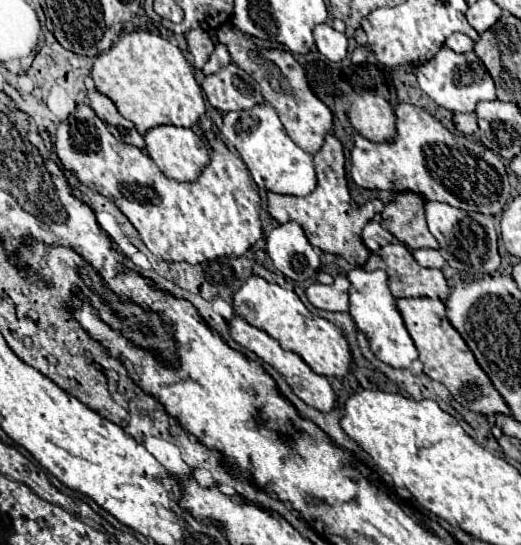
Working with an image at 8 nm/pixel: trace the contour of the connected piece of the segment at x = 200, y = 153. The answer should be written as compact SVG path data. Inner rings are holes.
M158 125L146 131L146 153L152 157L152 161L158 165L158 169L174 181L194 181L204 165L208 165L208 149L204 147L202 139L192 131L176 125Z

